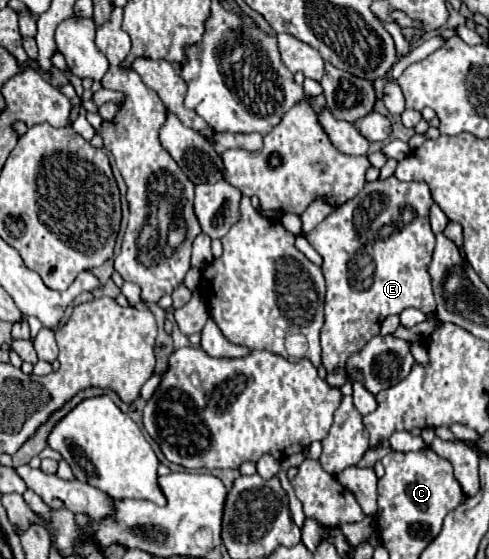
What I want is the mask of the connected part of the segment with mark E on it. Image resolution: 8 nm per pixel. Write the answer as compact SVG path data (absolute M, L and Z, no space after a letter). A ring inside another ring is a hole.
M394 176L376 180L306 236L324 258L322 274L328 292L320 344L322 364L328 372L346 368L346 360L380 334L380 324L388 314L400 314L410 306L424 314L436 310L426 272L434 250L434 232L428 222L432 204L432 194L424 182L400 182Z

